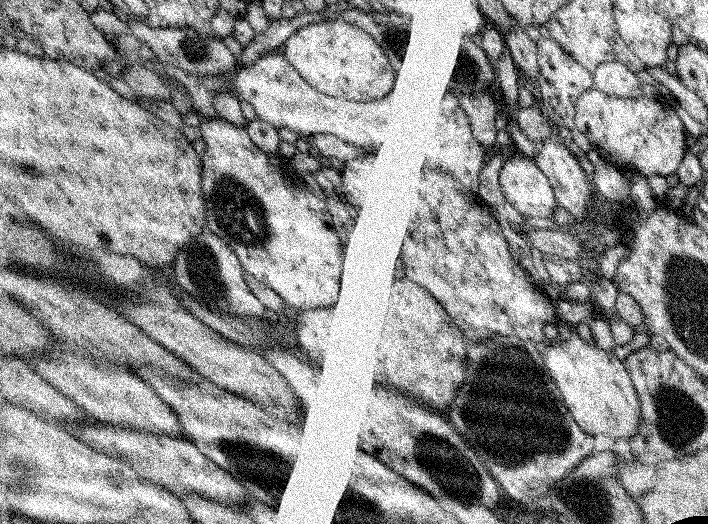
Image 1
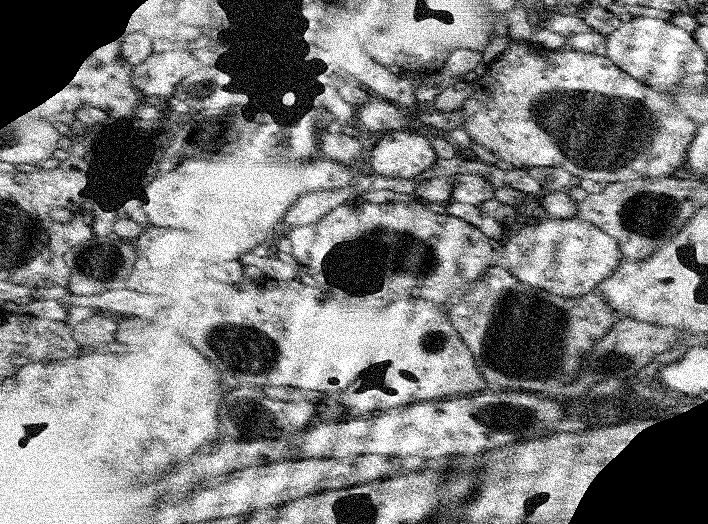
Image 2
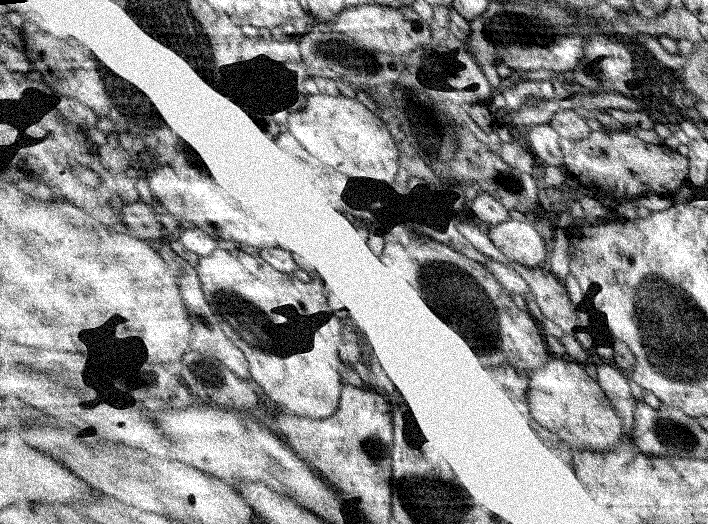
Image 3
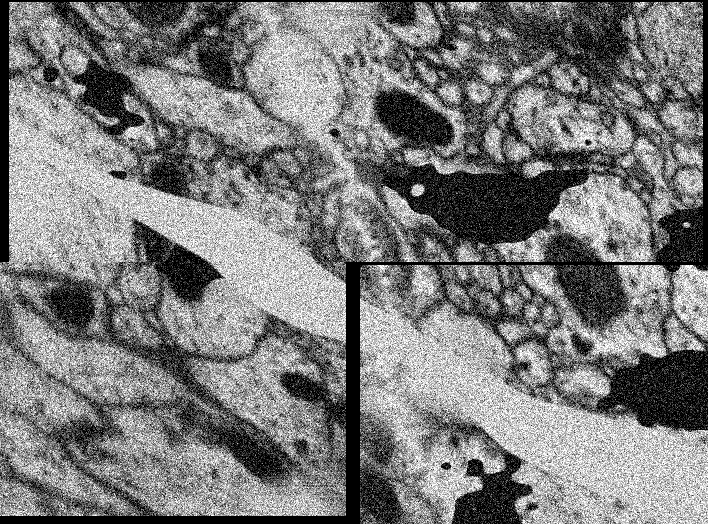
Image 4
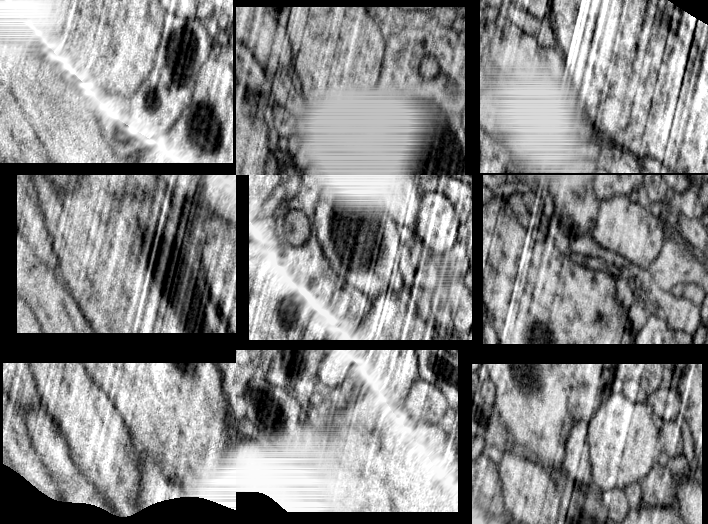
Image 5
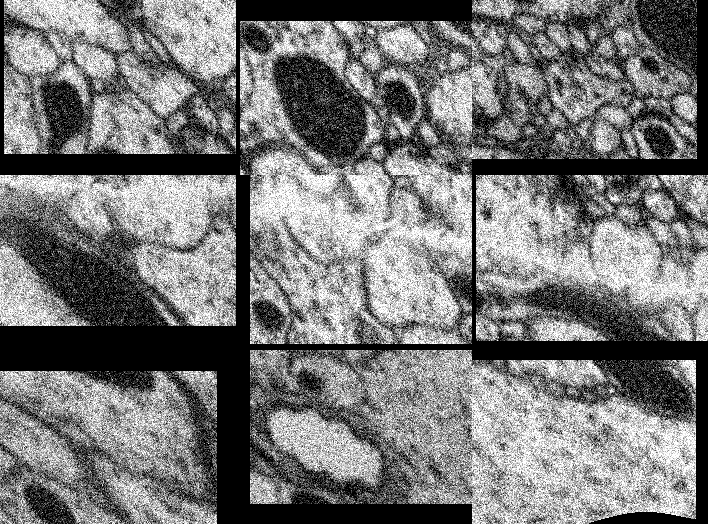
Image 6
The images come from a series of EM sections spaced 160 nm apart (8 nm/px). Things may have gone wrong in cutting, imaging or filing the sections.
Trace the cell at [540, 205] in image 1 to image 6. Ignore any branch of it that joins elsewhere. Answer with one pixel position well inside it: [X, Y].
[372, 186]

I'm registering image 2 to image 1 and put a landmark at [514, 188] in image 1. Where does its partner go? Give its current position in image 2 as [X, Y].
[399, 159]

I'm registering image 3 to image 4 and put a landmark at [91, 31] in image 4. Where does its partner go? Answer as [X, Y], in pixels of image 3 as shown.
[81, 138]

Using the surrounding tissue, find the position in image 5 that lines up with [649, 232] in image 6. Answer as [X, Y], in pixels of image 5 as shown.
[650, 424]

